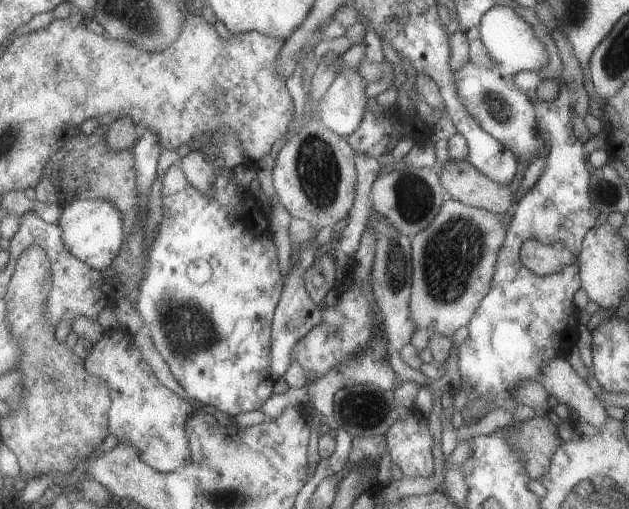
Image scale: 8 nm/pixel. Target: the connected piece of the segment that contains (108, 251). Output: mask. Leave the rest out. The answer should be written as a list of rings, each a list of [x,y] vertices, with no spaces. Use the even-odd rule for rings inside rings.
[[[88,199],[88,200],[77,200],[76,202],[70,203],[68,206],[63,207],[63,213],[59,219],[60,227],[64,231],[64,242],[67,249],[75,257],[82,259],[87,262],[91,267],[95,269],[105,271],[107,267],[111,267],[116,257],[122,248],[122,241],[126,236],[125,224],[121,210],[110,201],[100,199]]]

